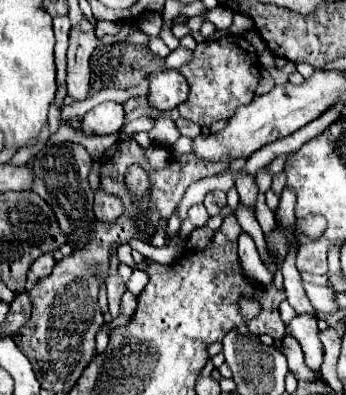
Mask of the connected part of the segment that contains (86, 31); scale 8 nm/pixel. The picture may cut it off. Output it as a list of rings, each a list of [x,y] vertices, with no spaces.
[[[87,16],[71,28],[69,32],[69,52],[67,52],[67,90],[75,100],[87,98],[89,92],[89,56],[97,48],[99,38]]]

